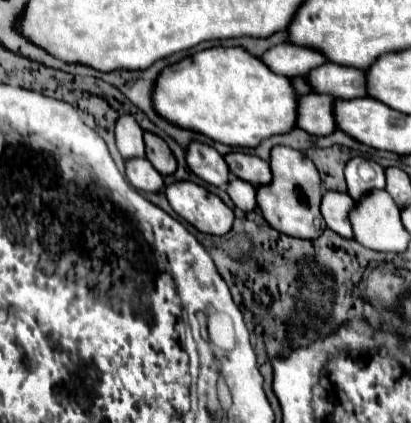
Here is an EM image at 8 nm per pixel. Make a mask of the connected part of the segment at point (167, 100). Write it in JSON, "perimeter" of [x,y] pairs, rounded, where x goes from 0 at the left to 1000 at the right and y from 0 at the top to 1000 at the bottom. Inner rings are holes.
{"perimeter":[[[518,111],[479,121],[426,154],[406,154],[382,182],[382,210],[372,210],[372,258],[406,291],[489,314],[513,333],[562,348],[625,348],[640,329],[679,314],[698,314],[723,286],[723,225],[698,182],[669,177],[645,163],[635,139],[616,135],[586,111]]]}

